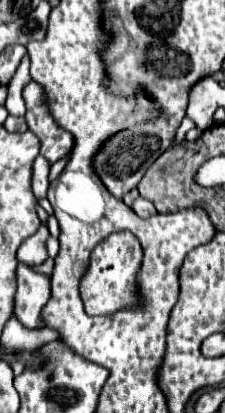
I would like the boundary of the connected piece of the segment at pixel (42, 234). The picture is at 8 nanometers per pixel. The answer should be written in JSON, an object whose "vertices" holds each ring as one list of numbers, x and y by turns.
{"vertices":[[40,227,32,237,28,237,20,249,18,249,18,261,20,263,26,263,26,265,40,265,48,259,48,253,46,253,46,239,48,239,48,227]]}

